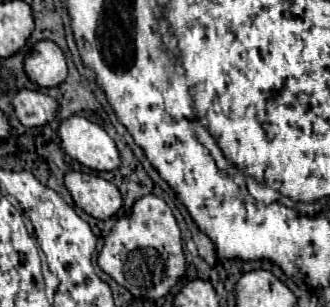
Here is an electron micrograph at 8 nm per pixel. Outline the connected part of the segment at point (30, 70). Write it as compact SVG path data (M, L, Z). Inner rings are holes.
M38 41L32 47L24 61L24 71L28 79L40 87L56 87L68 75L66 59L60 47L52 41Z

